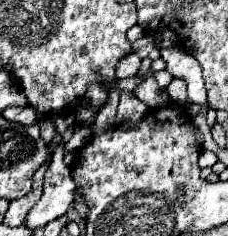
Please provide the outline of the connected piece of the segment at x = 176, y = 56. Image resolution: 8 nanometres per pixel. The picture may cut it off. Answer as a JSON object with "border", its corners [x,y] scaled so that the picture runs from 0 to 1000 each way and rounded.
{"border":[[[794,191],[746,199],[702,199],[702,237],[728,263],[728,297],[768,331],[807,335],[825,360],[825,411],[868,436],[904,445],[904,369],[886,343],[886,301],[877,275],[842,233],[798,212]]]}

